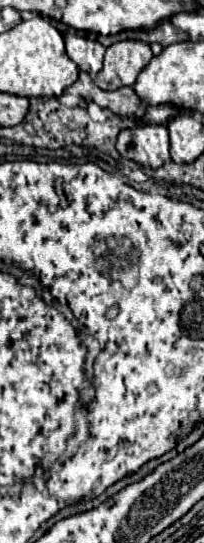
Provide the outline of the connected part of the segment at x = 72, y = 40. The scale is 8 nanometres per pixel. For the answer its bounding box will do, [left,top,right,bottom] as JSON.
[65,33,105,77]

